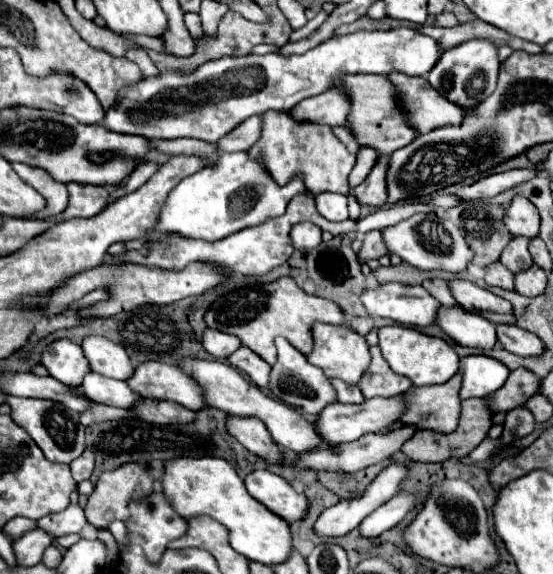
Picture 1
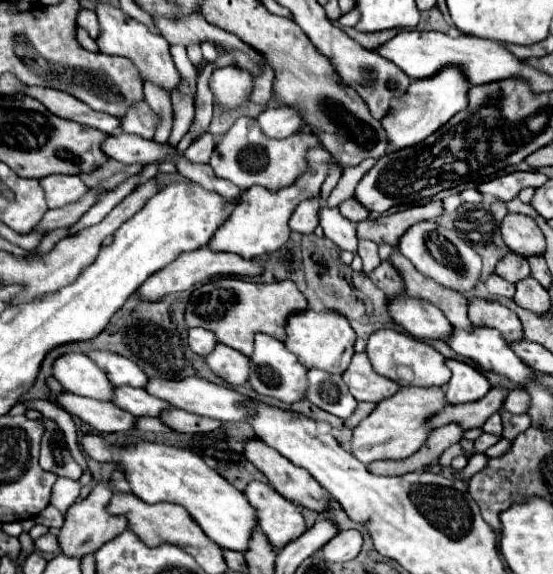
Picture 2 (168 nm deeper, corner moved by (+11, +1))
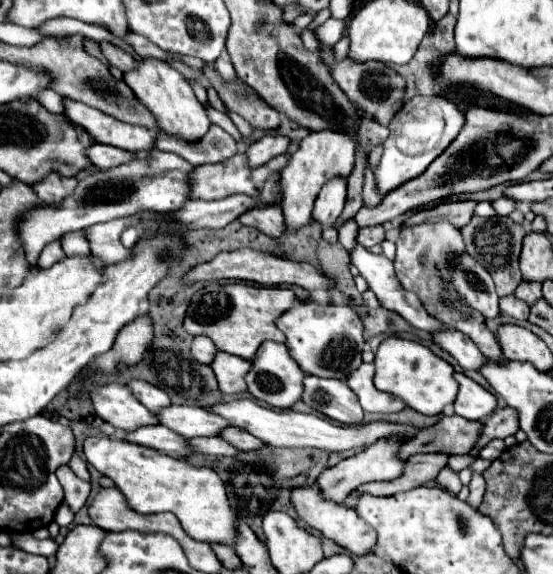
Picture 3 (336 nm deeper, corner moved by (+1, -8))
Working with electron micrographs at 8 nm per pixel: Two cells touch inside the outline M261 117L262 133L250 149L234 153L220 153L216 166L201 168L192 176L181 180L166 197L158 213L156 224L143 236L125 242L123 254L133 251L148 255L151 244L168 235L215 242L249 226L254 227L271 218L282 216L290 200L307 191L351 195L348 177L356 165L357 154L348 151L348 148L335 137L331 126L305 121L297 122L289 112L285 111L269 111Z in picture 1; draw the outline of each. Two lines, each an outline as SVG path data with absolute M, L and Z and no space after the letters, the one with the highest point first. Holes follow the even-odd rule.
M269 111L261 117L260 138L247 151L248 155L259 158L277 184L286 185L295 177L301 177L304 187L311 193L351 195L348 177L356 165L357 154L348 151L348 148L335 137L331 126L297 122L285 111Z
M248 151L220 153L216 166L201 168L170 191L160 208L156 224L143 236L125 242L123 254L133 251L148 255L151 244L168 235L215 242L249 226L282 216L290 200L300 193L307 193L301 177L279 185L259 158L248 155Z

